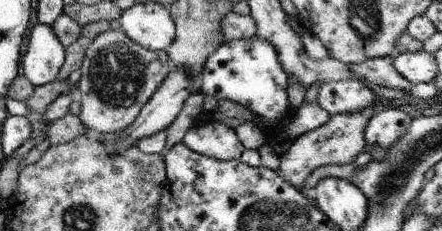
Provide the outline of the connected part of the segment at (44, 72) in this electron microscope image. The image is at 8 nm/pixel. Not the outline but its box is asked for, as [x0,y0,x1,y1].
[23,25,65,85]

